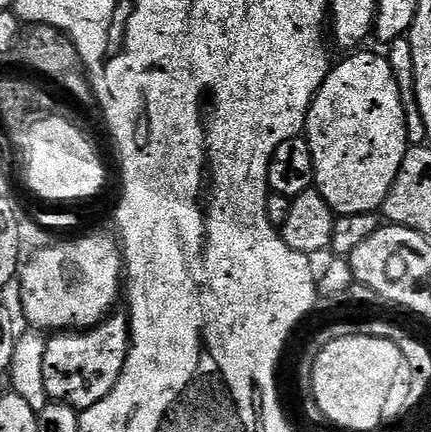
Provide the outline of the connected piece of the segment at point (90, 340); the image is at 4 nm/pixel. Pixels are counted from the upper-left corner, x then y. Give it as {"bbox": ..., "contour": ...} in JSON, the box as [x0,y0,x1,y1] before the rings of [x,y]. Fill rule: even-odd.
{"bbox":[42,312,132,411],"contour":[[[113,312],[90,329],[56,331],[45,340],[42,376],[49,402],[60,402],[83,411],[94,407],[94,403],[102,403],[102,399],[114,391],[132,346],[129,314],[120,312]]]}

